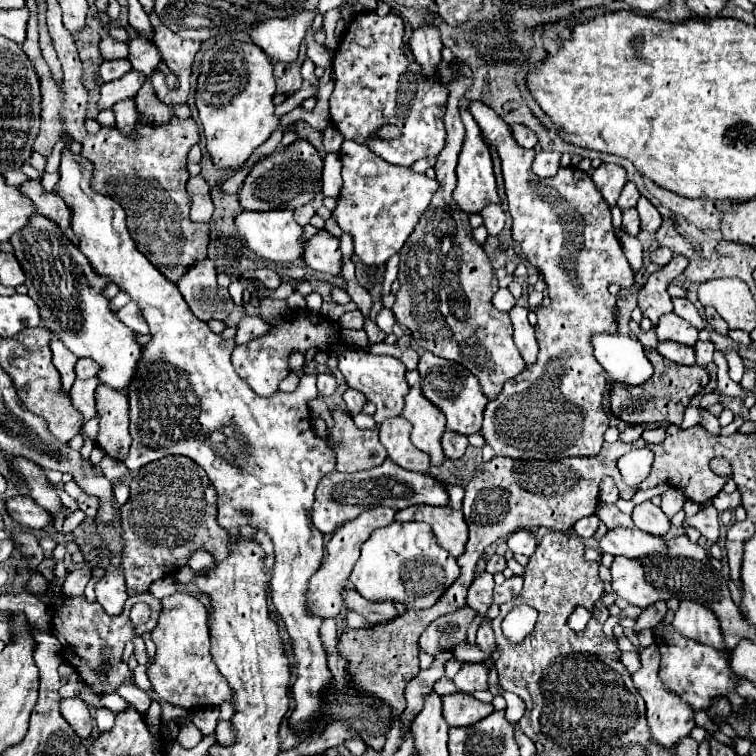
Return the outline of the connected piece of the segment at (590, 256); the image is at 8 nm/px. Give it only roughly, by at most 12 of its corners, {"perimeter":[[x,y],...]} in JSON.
{"perimeter":[[483,103],[515,253],[541,271],[537,363],[481,433],[513,459],[597,455],[617,331],[633,271],[585,171],[537,179]]}

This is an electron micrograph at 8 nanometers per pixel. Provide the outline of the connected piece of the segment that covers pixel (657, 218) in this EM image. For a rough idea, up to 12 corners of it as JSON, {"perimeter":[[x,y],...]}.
{"perimeter":[[645,197],[639,199],[637,211],[641,229],[655,233],[661,215]]}

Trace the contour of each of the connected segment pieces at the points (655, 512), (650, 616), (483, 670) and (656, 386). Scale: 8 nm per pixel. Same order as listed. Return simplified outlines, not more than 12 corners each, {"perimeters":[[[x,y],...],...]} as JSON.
{"perimeters":[[[651,501],[635,505],[635,527],[661,537],[669,517]],[[653,603],[637,617],[633,631],[655,627],[667,613],[665,603]],[[463,663],[453,683],[463,693],[487,689],[489,669]],[[645,353],[653,375],[613,381],[611,413],[631,425],[683,421],[707,371]]]}

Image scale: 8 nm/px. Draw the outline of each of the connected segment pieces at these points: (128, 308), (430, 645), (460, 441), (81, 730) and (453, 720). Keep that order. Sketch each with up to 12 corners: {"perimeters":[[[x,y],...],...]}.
{"perimeters":[[[129,301],[119,309],[117,319],[133,331],[147,335],[149,327],[137,303]],[[469,607],[435,619],[419,647],[437,655],[467,637],[477,613]],[[445,431],[445,457],[451,461],[461,459],[467,449],[467,437]],[[79,697],[61,701],[61,715],[81,739],[93,735],[95,721]],[[471,695],[443,697],[443,717],[449,727],[473,725],[493,705]]]}

